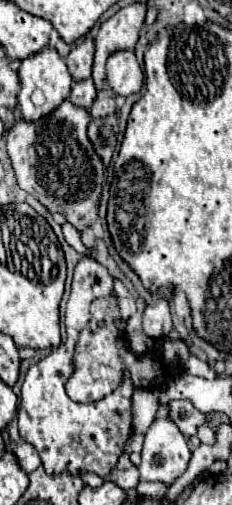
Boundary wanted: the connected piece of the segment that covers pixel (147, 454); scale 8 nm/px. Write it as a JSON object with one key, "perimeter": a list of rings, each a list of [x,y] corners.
{"perimeter":[[[155,420],[145,434],[145,444],[141,450],[141,480],[163,482],[171,486],[187,468],[191,452],[187,438],[169,420]]]}

